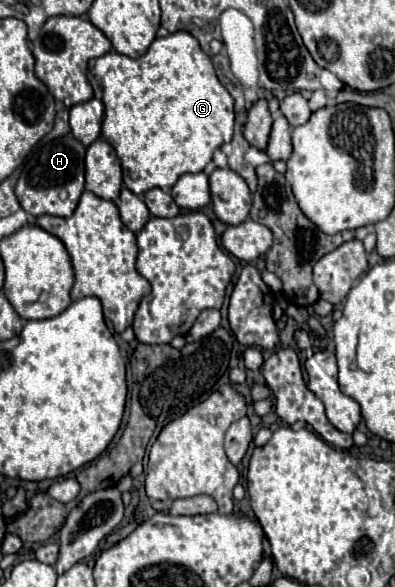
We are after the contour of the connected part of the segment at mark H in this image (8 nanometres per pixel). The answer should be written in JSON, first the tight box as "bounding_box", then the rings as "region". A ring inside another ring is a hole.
{"bounding_box":[16,133,86,217],"region":[[[70,133],[64,137],[56,137],[48,143],[36,145],[28,155],[20,179],[16,183],[16,195],[22,209],[34,217],[44,213],[56,217],[70,217],[84,191],[84,153],[86,147]],[[62,191],[68,193],[66,199],[60,197]]]}

